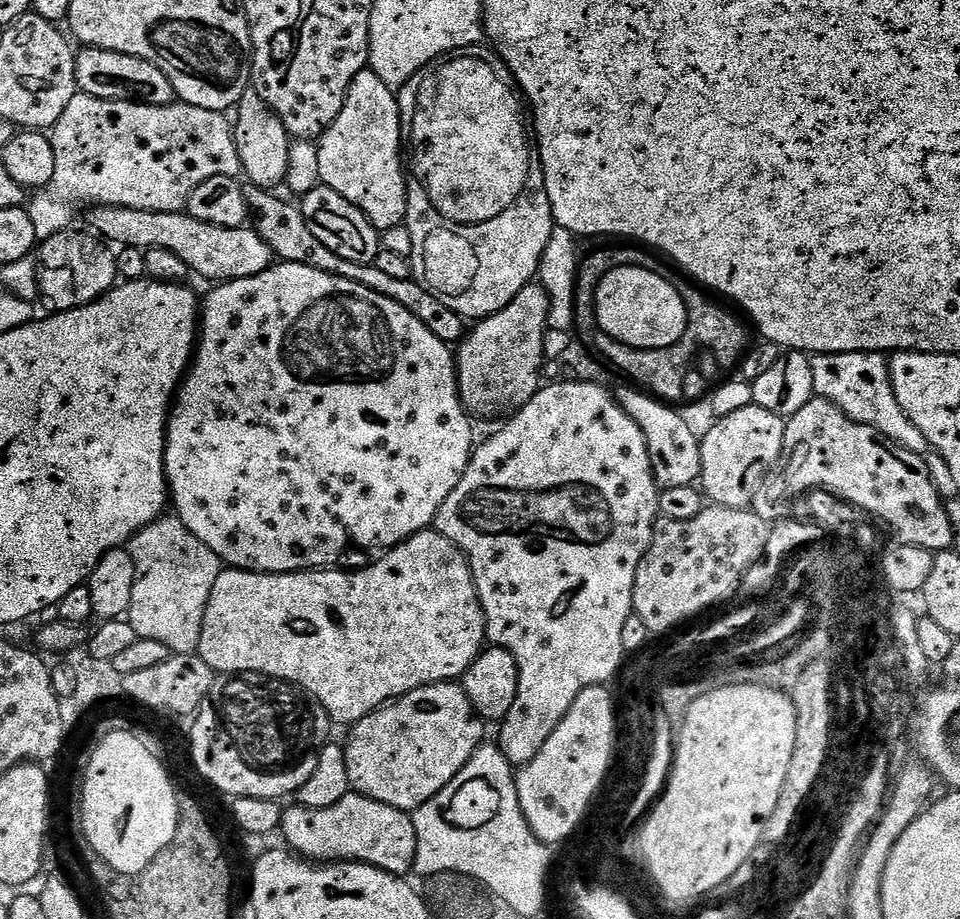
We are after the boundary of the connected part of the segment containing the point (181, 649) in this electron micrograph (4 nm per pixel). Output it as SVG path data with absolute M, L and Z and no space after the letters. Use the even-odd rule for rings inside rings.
M165 514L159 520L137 532L127 545L134 558L136 577L134 595L130 597L127 622L141 640L162 642L169 653L193 655L202 638L202 622L210 602L210 590L218 582L222 562L206 542L194 538L175 514Z

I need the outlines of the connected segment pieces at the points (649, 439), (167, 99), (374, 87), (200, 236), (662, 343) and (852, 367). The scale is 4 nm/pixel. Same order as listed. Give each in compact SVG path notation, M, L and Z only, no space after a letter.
M627 387L615 389L616 402L624 407L626 414L630 414L630 418L634 418L634 422L638 422L638 426L646 438L650 466L657 485L661 489L687 484L695 485L700 479L702 470L701 437L696 436L686 427L686 422L671 403L665 402L639 387Z
M87 46L76 52L76 87L86 96L103 100L133 100L135 104L170 104L177 99L170 78L166 78L154 62Z
M371 70L359 72L350 82L338 118L325 130L318 140L318 170L321 185L346 198L381 233L391 227L403 225L408 219L408 178L406 164L402 159L402 141L400 138L400 102L397 93L378 78Z
M126 206L93 207L88 220L93 224L95 235L125 248L161 248L178 254L186 262L189 273L205 276L211 282L227 282L262 274L274 263L271 246L251 227L227 228L202 222L182 212L155 212L154 210L130 210Z
M635 266L612 268L611 271L607 271L596 292L594 320L596 324L600 323L599 331L626 346L635 348L658 350L666 346L674 346L674 342L678 342L678 338L682 338L682 334L690 322L690 316L688 316L690 308L685 304L677 285L673 281L668 281L666 276L650 268Z
M822 352L811 357L814 370L814 393L821 400L828 400L841 408L850 419L874 426L886 438L914 450L922 457L929 455L926 434L918 430L906 418L898 398L894 398L894 386L890 382L890 370L885 353L882 352Z

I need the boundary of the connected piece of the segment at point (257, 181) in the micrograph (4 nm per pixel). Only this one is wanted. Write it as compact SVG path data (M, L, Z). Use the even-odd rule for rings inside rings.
M251 86L242 94L234 112L235 115L237 114L237 116L234 116L234 131L243 175L248 175L252 179L249 181L255 187L265 190L275 189L275 184L283 185L286 170L289 166L292 140L282 122L282 118L278 118L275 110Z

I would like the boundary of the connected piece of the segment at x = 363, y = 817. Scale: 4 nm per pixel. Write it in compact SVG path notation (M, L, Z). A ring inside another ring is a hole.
M355 794L342 798L342 802L334 802L334 806L326 806L326 810L314 810L301 804L291 807L283 809L278 832L279 835L284 835L283 843L297 856L311 858L316 862L369 864L375 868L381 868L383 872L393 874L408 874L404 872L411 873L416 867L418 838L414 834L414 822L409 813Z

